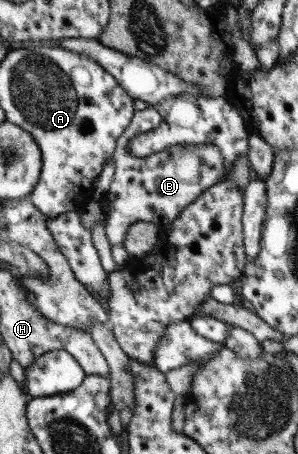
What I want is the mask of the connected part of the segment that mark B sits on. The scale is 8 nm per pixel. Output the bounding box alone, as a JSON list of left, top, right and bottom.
[104,106,224,246]

